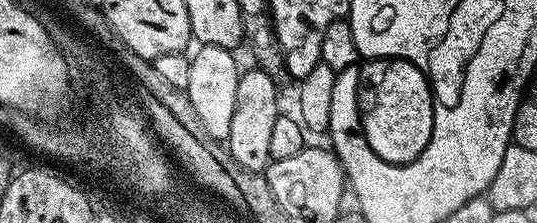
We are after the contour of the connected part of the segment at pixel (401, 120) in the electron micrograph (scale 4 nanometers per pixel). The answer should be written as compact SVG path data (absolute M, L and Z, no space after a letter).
M368 53L363 60L397 65L404 70L390 74L388 85L365 84L361 88L356 101L356 125L351 132L363 145L368 145L372 157L384 161L388 169L408 169L408 165L416 165L416 161L428 153L428 145L432 145L432 137L436 137L436 101L440 101L440 97L436 97L436 81L432 81L432 73L428 73L420 61L404 57L404 53Z

